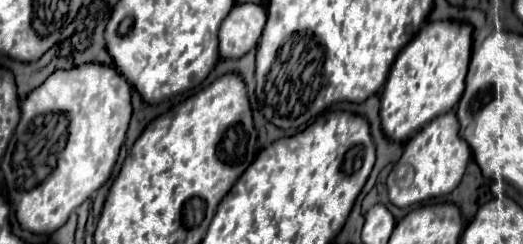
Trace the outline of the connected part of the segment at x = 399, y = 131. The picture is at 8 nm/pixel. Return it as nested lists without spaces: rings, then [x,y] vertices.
[[[427,21],[423,29],[417,33],[417,37],[401,49],[381,93],[381,125],[389,139],[405,143],[425,123],[429,123],[429,119],[445,111],[451,111],[457,105],[457,99],[461,97],[461,91],[465,89],[465,75],[467,75],[467,65],[469,65],[469,55],[471,55],[471,33],[473,29],[469,23]]]

